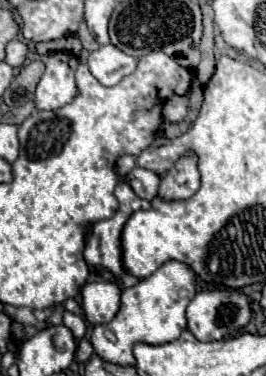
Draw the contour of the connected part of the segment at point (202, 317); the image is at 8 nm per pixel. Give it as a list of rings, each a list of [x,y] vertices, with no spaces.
[[[204,290],[194,296],[194,300],[186,308],[188,318],[188,330],[200,340],[222,340],[224,336],[230,336],[238,330],[242,330],[250,320],[250,302],[248,298],[238,290]]]

